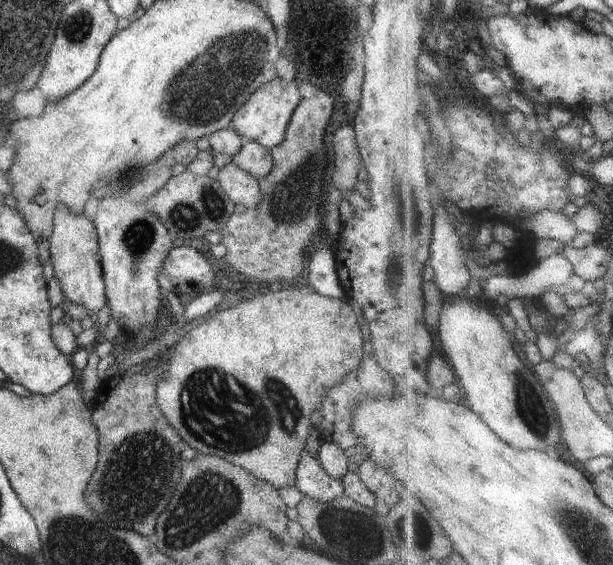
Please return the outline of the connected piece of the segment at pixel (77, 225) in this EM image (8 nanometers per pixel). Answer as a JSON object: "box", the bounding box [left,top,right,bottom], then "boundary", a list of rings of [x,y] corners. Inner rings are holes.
{"box":[48,205,107,314],"boundary":[[[58,205],[54,214],[52,233],[48,240],[54,277],[60,284],[65,302],[81,304],[83,308],[89,310],[89,314],[97,313],[107,305],[107,299],[94,221],[90,221],[85,216],[85,210],[81,213],[74,213],[68,205]]]}

